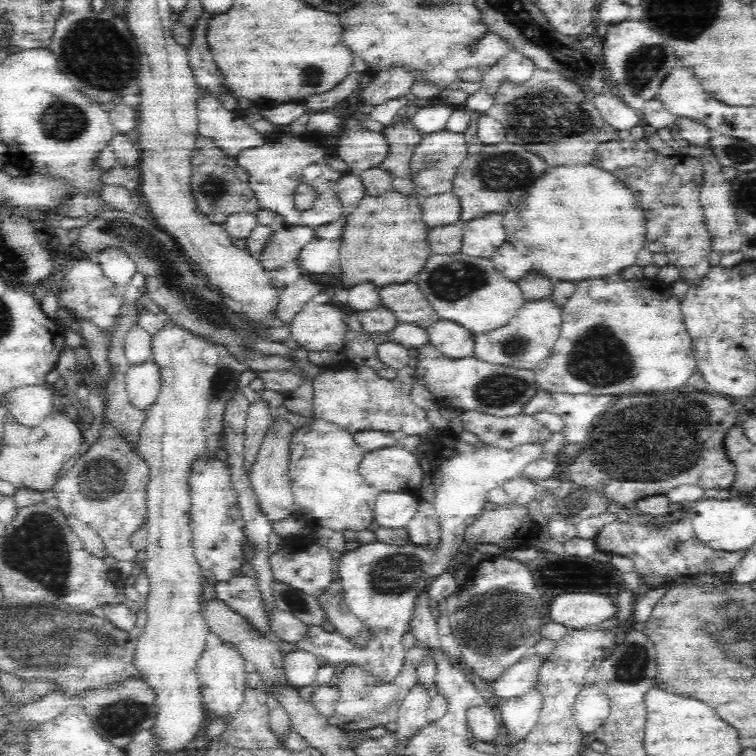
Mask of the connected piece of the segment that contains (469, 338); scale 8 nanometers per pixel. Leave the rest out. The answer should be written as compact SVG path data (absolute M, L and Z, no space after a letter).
M438 319L429 329L428 344L450 359L473 356L474 335L450 320Z

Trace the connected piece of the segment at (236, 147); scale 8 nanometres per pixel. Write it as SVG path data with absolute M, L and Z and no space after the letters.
M197 84L198 130L212 139L228 156L238 156L245 148L260 146L262 134L242 119L242 112L225 107L221 96Z

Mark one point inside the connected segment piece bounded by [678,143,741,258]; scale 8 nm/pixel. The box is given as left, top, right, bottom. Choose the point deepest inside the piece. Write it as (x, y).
(720, 215)

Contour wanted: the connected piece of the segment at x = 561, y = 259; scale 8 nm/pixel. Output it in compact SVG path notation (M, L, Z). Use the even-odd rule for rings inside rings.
M558 166L540 176L522 196L518 206L502 214L506 240L522 252L534 256L532 268L553 282L576 282L621 273L624 268L637 264L637 254L645 246L646 219L642 208L636 204L632 192L624 183L596 166Z

